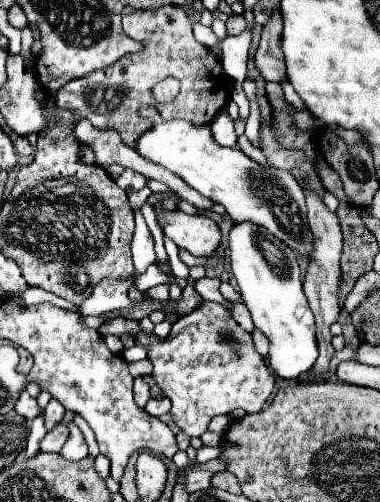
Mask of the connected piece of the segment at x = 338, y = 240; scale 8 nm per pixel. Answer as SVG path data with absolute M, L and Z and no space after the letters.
M298 179L300 187L304 189L306 195L306 207L308 207L308 223L310 229L314 233L314 253L310 257L308 263L308 273L304 279L304 293L308 297L308 305L316 317L316 339L318 339L318 349L320 349L320 357L314 365L314 373L326 373L328 363L334 355L334 347L332 347L332 333L330 333L330 325L338 321L340 315L340 307L338 307L338 281L340 281L340 255L342 255L342 231L340 231L340 223L338 223L338 215L328 211L328 207L324 205L324 201Z

